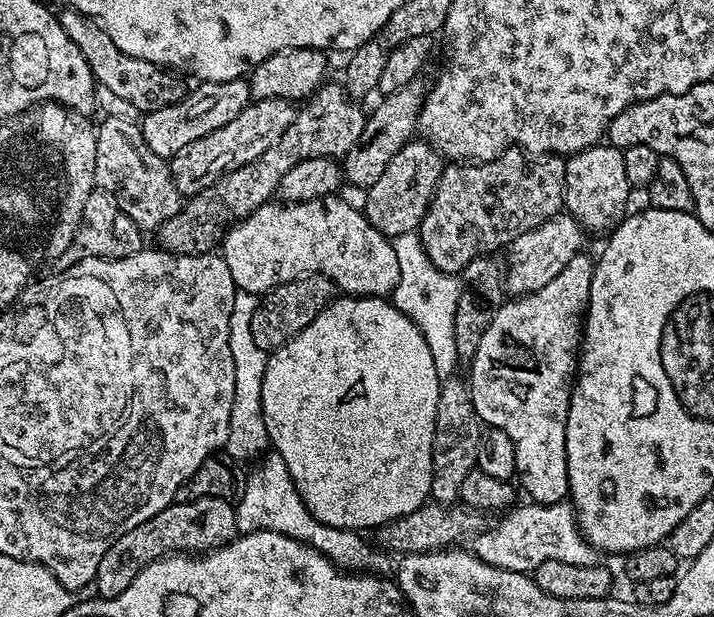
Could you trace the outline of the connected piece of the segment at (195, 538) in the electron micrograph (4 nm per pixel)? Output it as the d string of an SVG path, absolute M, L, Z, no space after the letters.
M209 496L184 498L173 502L162 509L154 518L134 526L122 538L118 538L102 554L102 562L98 562L98 570L94 581L99 595L103 598L114 598L134 582L145 564L158 560L169 550L179 550L184 554L203 554L213 548L223 548L237 535L233 501Z

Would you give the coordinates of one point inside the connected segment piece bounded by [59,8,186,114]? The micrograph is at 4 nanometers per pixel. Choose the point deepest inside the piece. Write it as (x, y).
(148, 87)

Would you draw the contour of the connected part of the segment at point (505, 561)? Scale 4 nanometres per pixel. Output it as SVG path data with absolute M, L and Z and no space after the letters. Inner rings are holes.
M524 502L507 511L496 528L485 527L484 531L471 537L470 551L490 566L502 570L535 573L542 562L557 560L570 562L570 566L590 566L597 563L598 552L580 533L580 523L576 521L576 509L571 503L538 504Z

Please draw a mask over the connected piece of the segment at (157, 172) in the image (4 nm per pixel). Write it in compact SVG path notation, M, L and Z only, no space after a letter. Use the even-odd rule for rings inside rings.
M104 116L101 121L96 128L95 187L109 192L116 199L116 205L140 229L158 230L182 207L182 197L172 181L169 161L146 146L146 138L142 138L142 130L136 120Z

